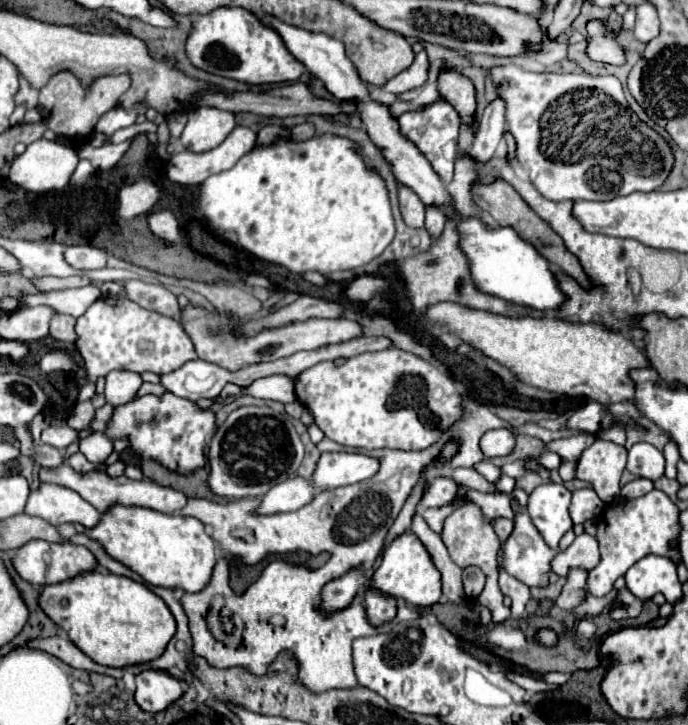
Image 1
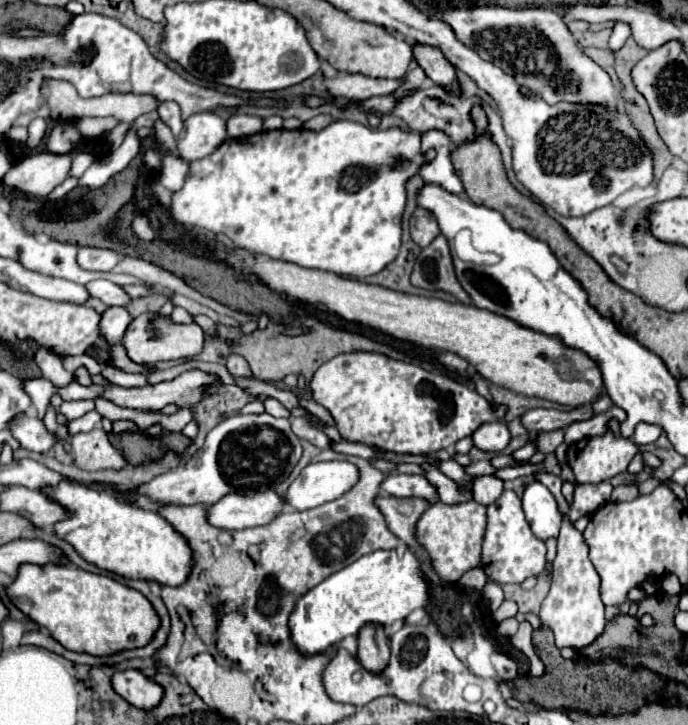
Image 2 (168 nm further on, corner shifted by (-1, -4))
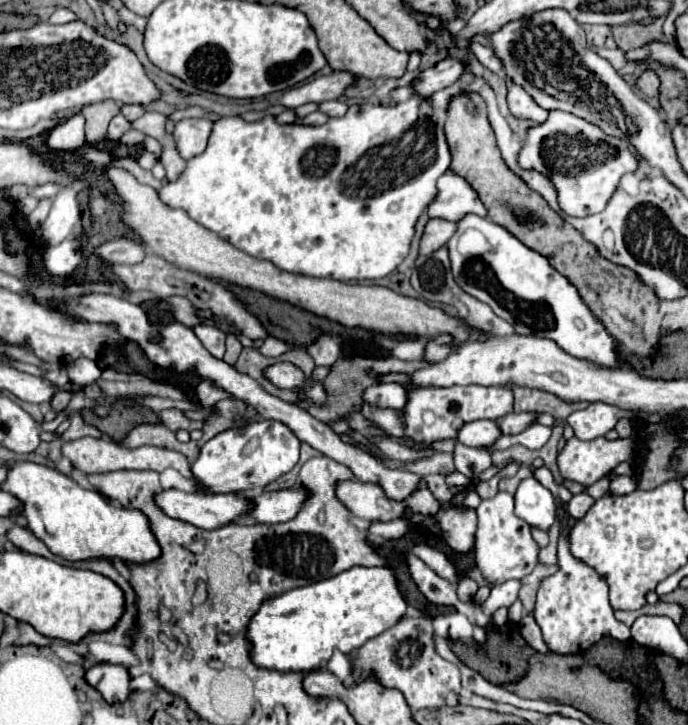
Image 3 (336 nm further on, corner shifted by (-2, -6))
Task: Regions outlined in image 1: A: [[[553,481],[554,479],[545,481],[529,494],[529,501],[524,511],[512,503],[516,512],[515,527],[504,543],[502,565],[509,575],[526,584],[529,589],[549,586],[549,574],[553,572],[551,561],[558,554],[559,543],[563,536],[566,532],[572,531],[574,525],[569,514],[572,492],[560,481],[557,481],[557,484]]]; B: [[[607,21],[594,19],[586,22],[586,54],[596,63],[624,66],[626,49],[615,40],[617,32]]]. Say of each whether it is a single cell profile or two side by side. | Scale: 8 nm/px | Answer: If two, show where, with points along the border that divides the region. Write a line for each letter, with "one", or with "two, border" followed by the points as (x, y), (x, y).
A: two, border (526, 510), (542, 539), (557, 551)
B: one

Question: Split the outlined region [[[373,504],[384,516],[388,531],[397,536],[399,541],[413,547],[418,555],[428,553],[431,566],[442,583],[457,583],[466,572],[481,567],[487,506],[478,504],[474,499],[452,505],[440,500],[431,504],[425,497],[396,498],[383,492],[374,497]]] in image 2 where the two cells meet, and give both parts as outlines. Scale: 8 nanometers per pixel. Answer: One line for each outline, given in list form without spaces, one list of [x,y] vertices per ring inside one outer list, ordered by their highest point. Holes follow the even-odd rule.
[[[381,492],[374,497],[373,504],[376,504],[377,511],[384,516],[388,531],[397,536],[399,541],[413,547],[418,555],[422,554],[423,547],[417,543],[414,529],[416,521],[431,506],[431,501],[425,497],[396,498]]]
[[[474,499],[452,505],[438,500],[416,521],[414,534],[417,543],[423,547],[423,552],[428,553],[431,566],[442,583],[457,583],[466,572],[481,567],[482,543],[487,520],[486,508],[487,506],[478,504]]]

